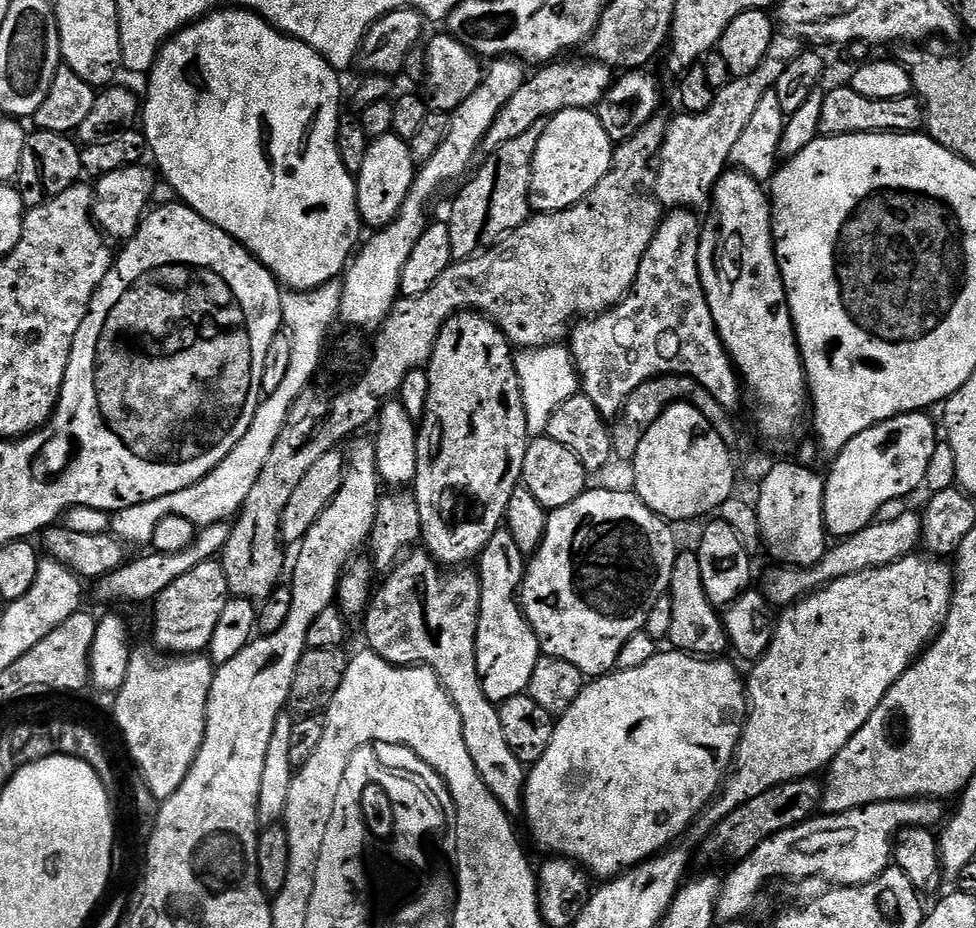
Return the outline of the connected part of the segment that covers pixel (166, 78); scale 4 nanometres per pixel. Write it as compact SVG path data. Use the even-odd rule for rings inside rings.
M230 7L215 9L200 20L192 21L187 28L180 29L160 47L160 52L152 63L152 70L146 76L148 97L145 95L142 100L142 131L148 140L151 159L156 159L155 167L163 183L174 186L177 197L202 218L206 218L206 222L233 236L247 252L252 253L265 268L272 271L285 289L297 292L310 292L314 288L321 288L323 284L333 283L345 271L357 247L356 239L360 236L360 228L362 229L356 201L356 181L353 173L346 170L338 154L336 141L338 122L342 115L340 76L341 73L331 68L326 58L322 58L322 54L315 52L306 42L278 31L256 12L250 12L247 8Z

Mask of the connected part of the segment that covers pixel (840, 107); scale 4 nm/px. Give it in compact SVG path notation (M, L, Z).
M851 86L827 89L822 102L821 136L849 136L859 132L916 134L924 128L924 106L913 94L902 98L865 98Z

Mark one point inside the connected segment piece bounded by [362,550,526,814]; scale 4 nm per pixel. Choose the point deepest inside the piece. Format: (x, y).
(421, 616)

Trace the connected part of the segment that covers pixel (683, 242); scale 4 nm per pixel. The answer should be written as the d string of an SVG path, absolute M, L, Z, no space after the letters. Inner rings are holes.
M677 208L669 211L661 219L646 254L642 258L642 266L638 270L638 278L632 283L628 295L614 308L601 312L595 318L584 318L571 329L570 351L580 377L580 387L583 395L598 406L605 418L615 418L624 408L626 398L655 376L671 376L679 374L692 376L710 394L721 398L729 398L736 392L738 373L736 365L716 329L714 318L710 314L710 306L706 302L704 287L700 281L698 266L698 250L700 249L700 234L702 220L696 217L695 211Z

